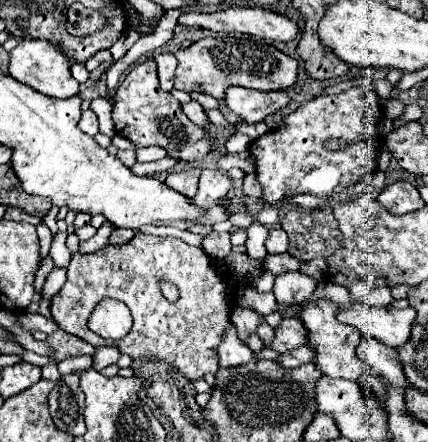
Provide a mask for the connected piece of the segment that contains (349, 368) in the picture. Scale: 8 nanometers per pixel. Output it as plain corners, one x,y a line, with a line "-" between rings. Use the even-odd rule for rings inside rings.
318,300
300,312
300,320
308,330
308,346
312,346
314,350
314,364
318,366
318,370
330,378
346,378
356,382
366,372
366,364
360,362
356,354
360,332
354,326
338,322
336,312
338,312
336,304
328,300

